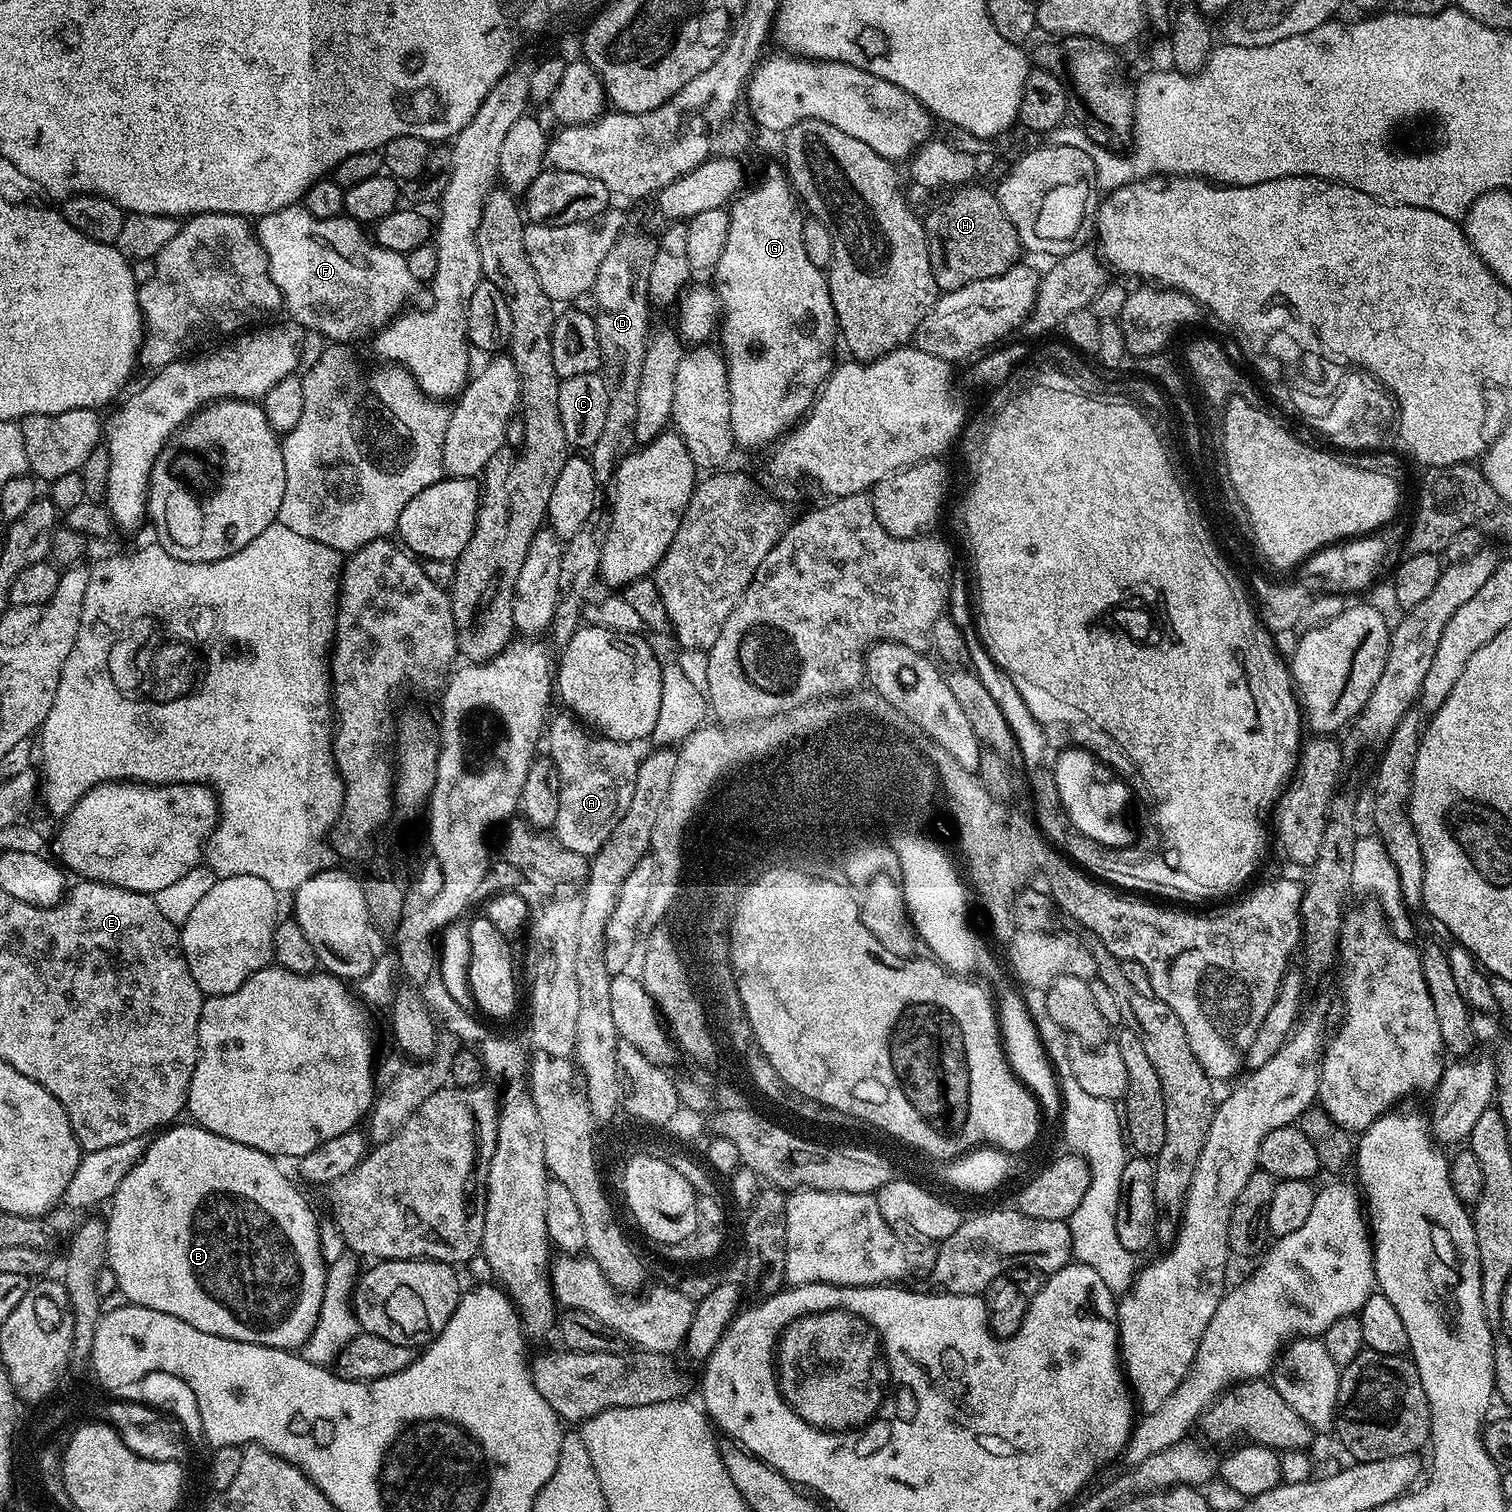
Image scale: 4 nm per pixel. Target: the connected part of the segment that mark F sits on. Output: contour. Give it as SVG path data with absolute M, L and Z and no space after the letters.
M297 202L286 206L282 210L274 210L274 214L266 214L259 217L255 221L254 231L256 241L262 246L262 250L268 259L268 273L274 282L274 286L278 286L278 290L284 299L284 308L289 312L291 319L295 321L301 329L309 328L312 332L317 332L320 336L325 336L328 342L348 342L344 340L352 340L355 336L360 336L363 332L371 333L373 330L379 330L388 323L389 320L401 315L405 311L408 299L415 294L419 288L422 288L421 281L414 278L414 274L410 274L410 270L406 270L406 255L403 252L395 252L394 250L386 250L382 246L378 246L370 239L363 227L357 224L355 220L349 220L347 216L341 214L332 218L322 218L319 220L314 214L307 211L303 203Z

